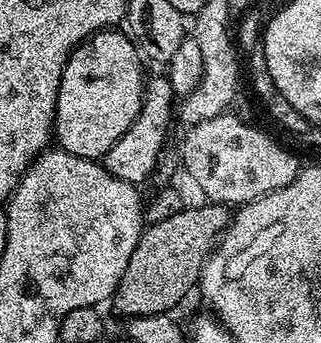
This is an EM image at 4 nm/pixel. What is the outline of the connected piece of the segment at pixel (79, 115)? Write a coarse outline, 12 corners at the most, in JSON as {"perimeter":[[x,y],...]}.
{"perimeter":[[95,32],[68,55],[54,140],[99,161],[144,97],[140,49]]}

